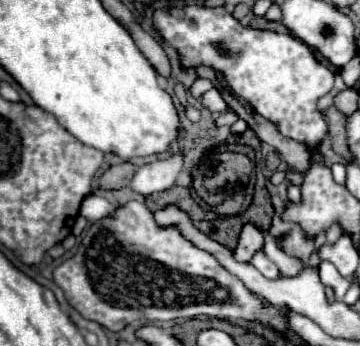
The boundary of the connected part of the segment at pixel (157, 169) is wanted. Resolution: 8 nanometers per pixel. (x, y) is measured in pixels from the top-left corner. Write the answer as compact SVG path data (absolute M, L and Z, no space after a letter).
M170 156L166 160L146 164L146 166L136 170L136 174L130 182L130 188L140 196L164 192L164 190L172 188L180 170L182 170L182 158L180 156Z

